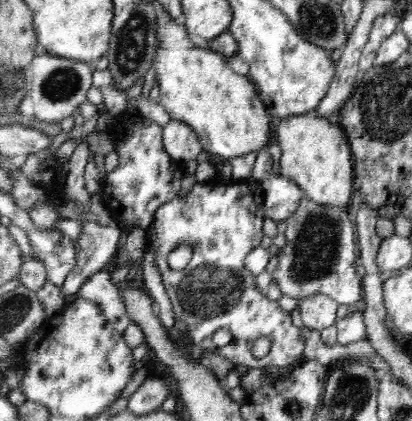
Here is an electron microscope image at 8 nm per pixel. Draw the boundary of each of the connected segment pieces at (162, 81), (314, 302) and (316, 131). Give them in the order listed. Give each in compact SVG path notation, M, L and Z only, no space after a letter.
M160 4L156 5L158 14L157 49L153 59L159 86L158 102L164 106L171 120L185 122L198 135L203 150L209 154L218 154L230 161L237 156L244 156L250 152L258 152L270 140L270 116L267 115L265 104L247 75L237 74L226 57L206 47L196 44L188 35L186 25L180 19L172 19Z
M312 294L300 300L301 318L304 326L321 333L336 322L336 309L339 305L325 294Z
M315 111L282 118L276 128L279 175L292 179L304 192L304 200L322 207L343 208L355 191L354 167L348 139L339 124L316 116Z

